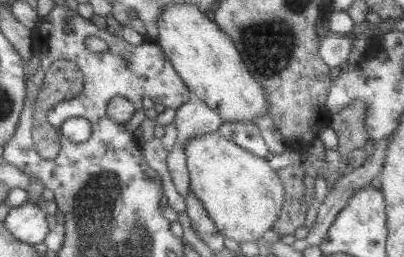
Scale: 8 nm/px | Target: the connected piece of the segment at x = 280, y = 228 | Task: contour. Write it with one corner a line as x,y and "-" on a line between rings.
285,166
275,171
282,183
284,195
277,220
271,226
270,234
293,235
305,222
305,186
304,172
300,166

